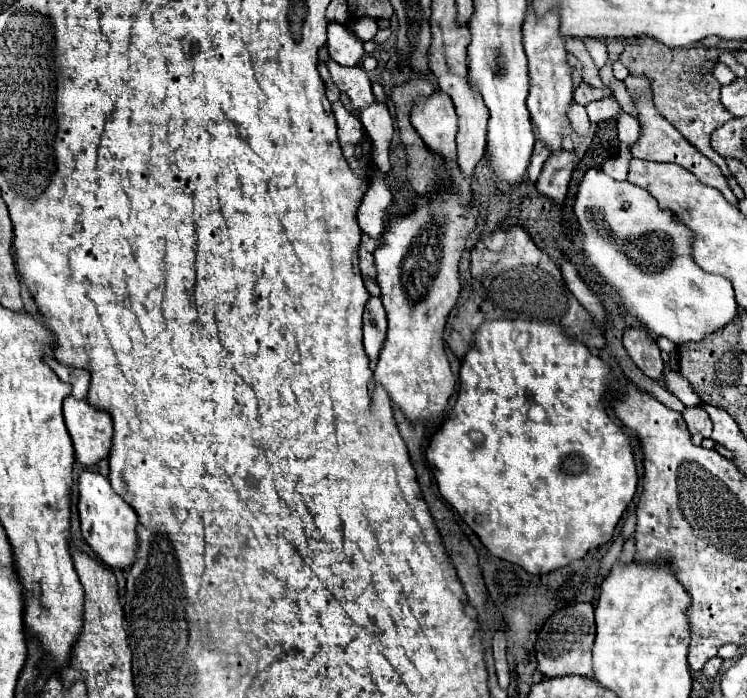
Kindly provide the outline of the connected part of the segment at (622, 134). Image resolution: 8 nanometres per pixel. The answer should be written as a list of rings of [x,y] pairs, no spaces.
[[[621,112],[616,119],[617,128],[619,128],[619,142],[621,142],[621,148],[619,148],[619,158],[631,158],[629,154],[629,148],[631,144],[639,138],[639,122],[637,118],[633,118],[631,114],[627,112]]]

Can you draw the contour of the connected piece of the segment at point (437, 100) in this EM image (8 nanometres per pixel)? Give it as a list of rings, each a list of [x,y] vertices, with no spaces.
[[[435,92],[427,102],[421,98],[411,112],[411,124],[431,150],[443,156],[455,156],[455,134],[459,124],[453,102],[443,92]]]

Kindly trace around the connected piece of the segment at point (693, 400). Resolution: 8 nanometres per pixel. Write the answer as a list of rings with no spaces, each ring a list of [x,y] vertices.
[[[671,372],[671,374],[665,378],[665,384],[667,384],[669,392],[673,392],[685,406],[689,406],[689,408],[701,406],[699,396],[691,390],[691,386],[687,386],[687,380],[681,378],[677,372]]]

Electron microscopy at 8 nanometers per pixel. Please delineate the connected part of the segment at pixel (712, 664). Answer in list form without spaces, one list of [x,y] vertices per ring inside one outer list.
[[[711,658],[705,666],[703,666],[703,676],[707,676],[707,678],[715,678],[717,674],[719,674],[719,670],[721,670],[721,666],[723,666],[723,660],[721,658]]]

